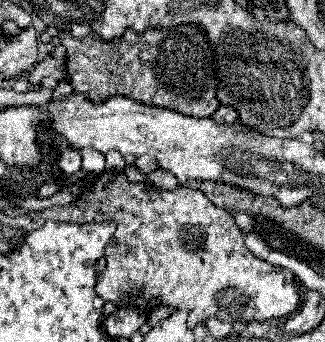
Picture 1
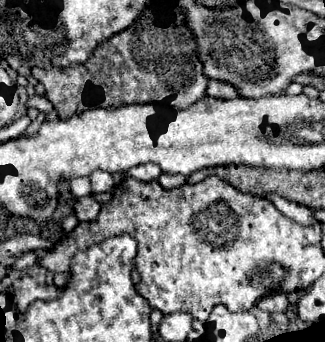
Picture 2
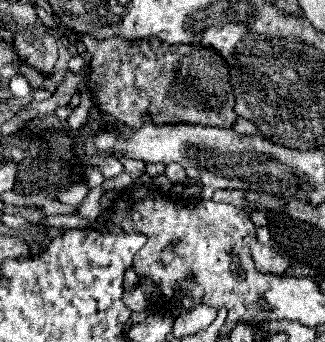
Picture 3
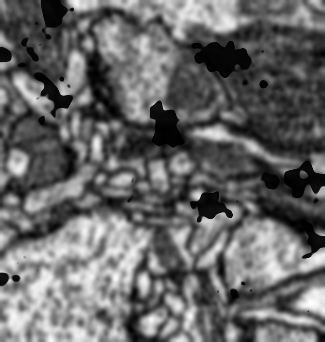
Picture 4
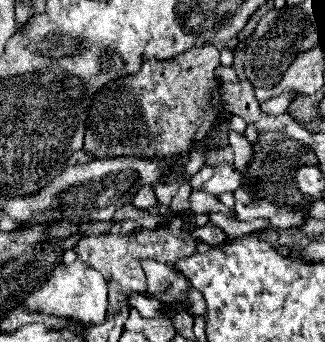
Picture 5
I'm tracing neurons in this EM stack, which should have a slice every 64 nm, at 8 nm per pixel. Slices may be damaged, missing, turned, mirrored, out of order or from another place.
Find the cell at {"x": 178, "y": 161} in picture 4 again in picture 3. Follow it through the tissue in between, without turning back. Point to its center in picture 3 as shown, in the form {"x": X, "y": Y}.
{"x": 177, "y": 175}

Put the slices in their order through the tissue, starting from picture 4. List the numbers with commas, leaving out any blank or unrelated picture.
4, 5, 3, 1, 2

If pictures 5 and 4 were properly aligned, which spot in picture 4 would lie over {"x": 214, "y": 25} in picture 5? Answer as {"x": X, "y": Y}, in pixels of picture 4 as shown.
{"x": 89, "y": 4}

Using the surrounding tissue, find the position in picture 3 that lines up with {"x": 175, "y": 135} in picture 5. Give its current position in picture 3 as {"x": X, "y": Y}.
{"x": 139, "y": 109}

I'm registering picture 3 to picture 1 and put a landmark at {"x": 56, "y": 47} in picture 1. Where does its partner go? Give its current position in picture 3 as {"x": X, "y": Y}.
{"x": 79, "y": 60}

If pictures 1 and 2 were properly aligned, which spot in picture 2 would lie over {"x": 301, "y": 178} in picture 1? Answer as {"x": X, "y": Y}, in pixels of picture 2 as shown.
{"x": 304, "y": 130}

